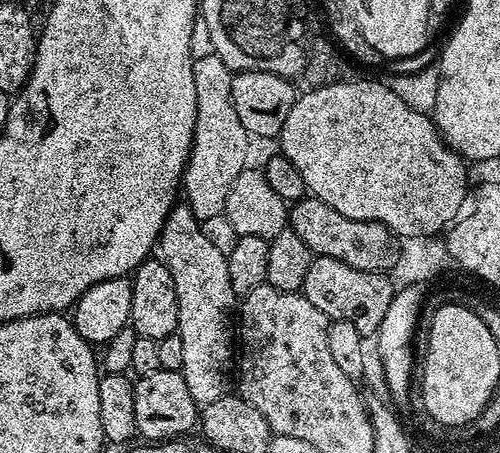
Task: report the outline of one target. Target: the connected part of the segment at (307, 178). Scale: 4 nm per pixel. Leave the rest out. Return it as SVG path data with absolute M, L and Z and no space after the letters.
M356 79L327 87L303 90L299 94L298 100L292 105L292 113L288 113L288 121L280 136L280 142L282 142L280 154L288 157L288 161L292 161L292 165L296 165L296 169L300 169L306 190L313 198L332 205L332 209L336 209L336 213L344 213L344 217L382 223L402 239L431 238L445 232L459 218L460 212L463 210L462 202L466 199L466 187L468 188L467 164L461 155L457 155L452 148L446 145L429 114L410 109L385 82L373 83L370 79Z

